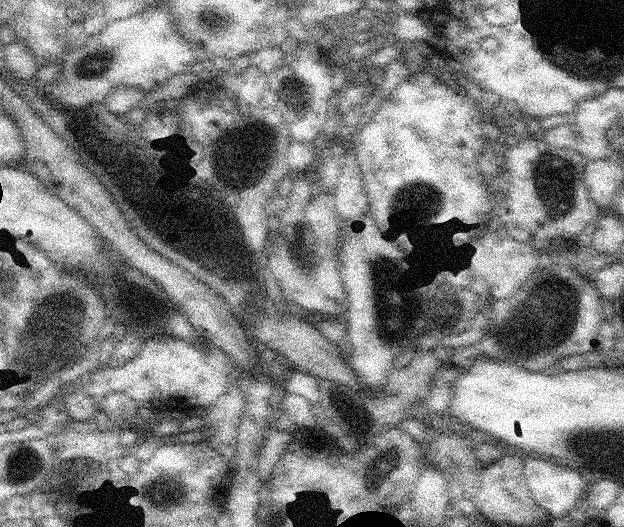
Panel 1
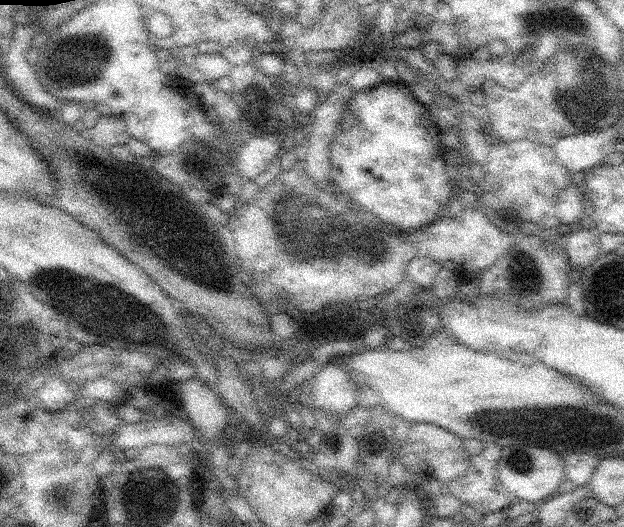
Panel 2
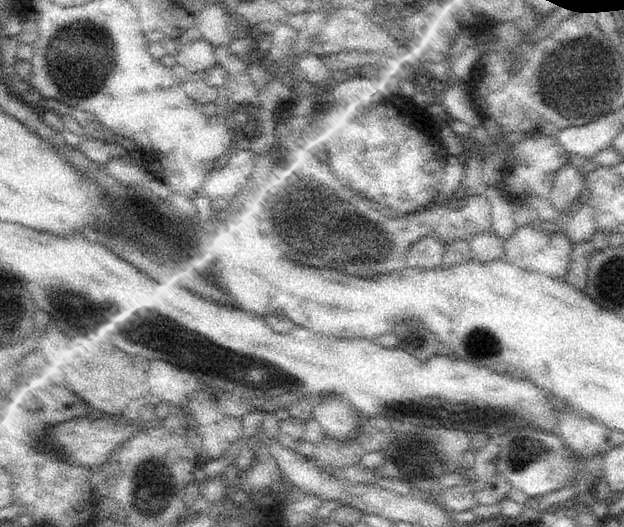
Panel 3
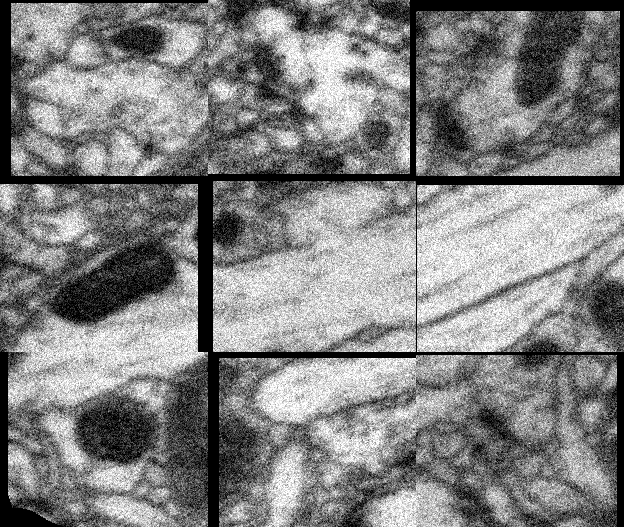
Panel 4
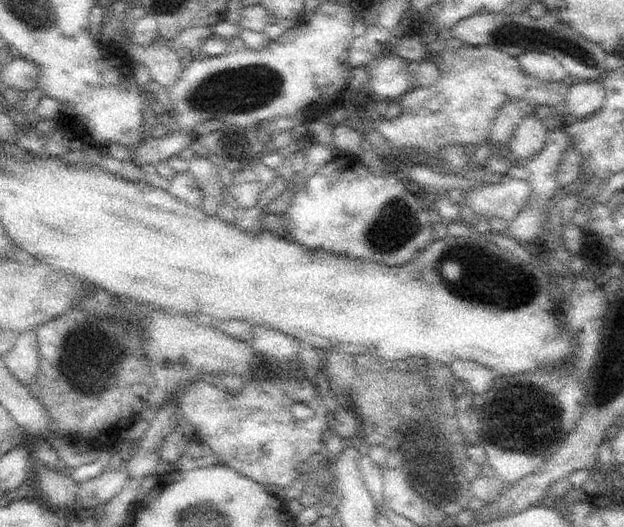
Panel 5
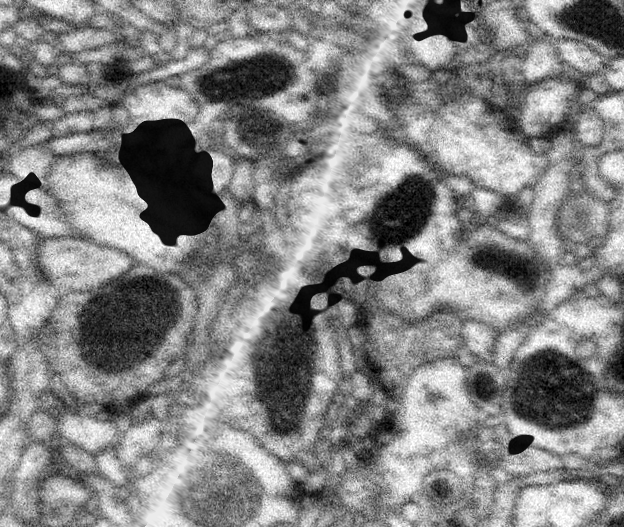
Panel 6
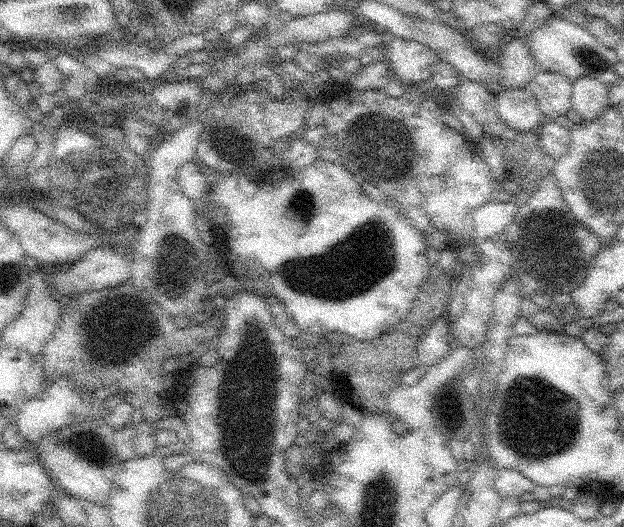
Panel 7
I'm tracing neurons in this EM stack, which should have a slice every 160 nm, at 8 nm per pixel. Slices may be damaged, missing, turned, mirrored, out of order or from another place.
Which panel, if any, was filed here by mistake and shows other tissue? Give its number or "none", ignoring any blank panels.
none

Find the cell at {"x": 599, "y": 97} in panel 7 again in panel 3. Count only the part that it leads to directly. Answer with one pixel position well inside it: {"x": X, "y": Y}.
{"x": 585, "y": 141}

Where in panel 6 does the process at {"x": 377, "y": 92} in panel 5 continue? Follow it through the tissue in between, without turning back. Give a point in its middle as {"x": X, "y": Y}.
{"x": 431, "y": 43}

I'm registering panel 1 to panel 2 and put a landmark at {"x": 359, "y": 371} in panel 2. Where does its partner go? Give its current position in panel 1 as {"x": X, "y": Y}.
{"x": 383, "y": 378}

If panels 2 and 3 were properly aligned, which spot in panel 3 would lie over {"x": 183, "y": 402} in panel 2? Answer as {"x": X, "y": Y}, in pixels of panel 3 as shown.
{"x": 187, "y": 398}

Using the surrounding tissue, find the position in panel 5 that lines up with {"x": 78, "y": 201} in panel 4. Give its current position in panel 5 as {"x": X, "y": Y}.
{"x": 531, "y": 186}

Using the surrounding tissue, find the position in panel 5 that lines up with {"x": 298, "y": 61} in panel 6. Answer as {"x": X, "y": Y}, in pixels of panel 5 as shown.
{"x": 271, "y": 78}

